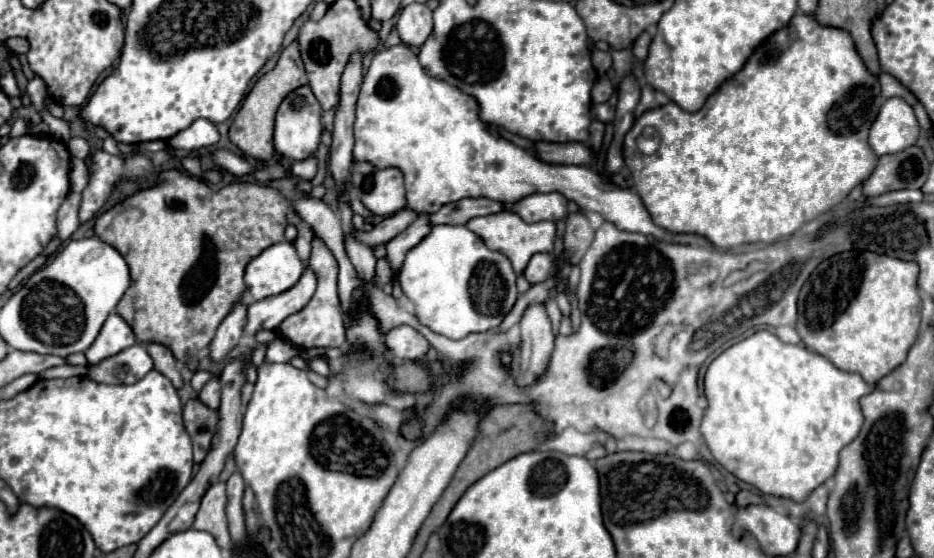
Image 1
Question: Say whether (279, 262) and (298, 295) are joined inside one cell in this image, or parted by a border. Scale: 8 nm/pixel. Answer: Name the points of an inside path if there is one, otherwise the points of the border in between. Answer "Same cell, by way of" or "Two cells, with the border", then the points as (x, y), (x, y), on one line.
Two cells, with the border (249, 302), (258, 302), (269, 296), (276, 296), (286, 292), (297, 284), (306, 267)

